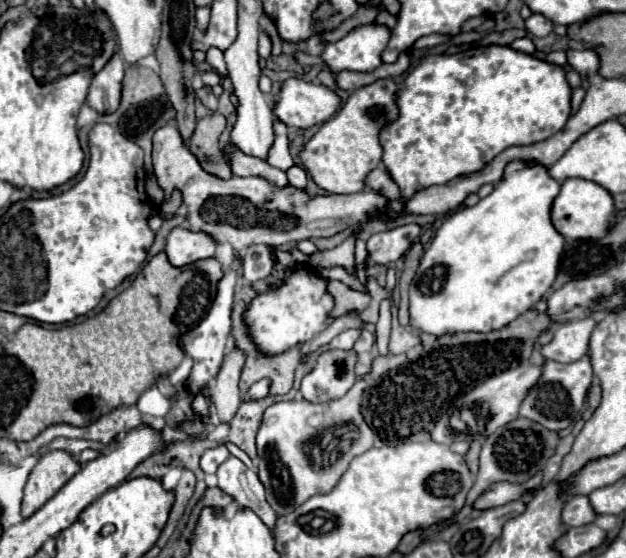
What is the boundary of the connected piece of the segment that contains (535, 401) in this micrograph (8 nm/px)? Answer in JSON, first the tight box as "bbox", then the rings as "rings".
{"bbox":[520,356,594,432],"rings":[[[588,356],[570,364],[544,360],[540,380],[532,386],[532,392],[528,392],[528,396],[520,404],[520,416],[540,422],[548,430],[556,430],[556,432],[564,430],[572,424],[574,416],[580,412],[586,398],[586,390],[592,380],[594,380],[594,374],[592,374]]]}

